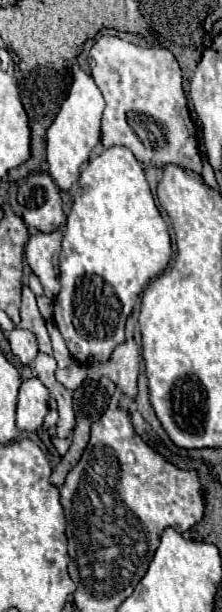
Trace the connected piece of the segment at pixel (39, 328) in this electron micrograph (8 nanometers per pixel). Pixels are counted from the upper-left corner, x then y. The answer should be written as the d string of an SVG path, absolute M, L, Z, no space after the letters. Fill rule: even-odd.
M23 284L21 320L19 320L17 328L27 328L27 330L31 330L31 332L37 336L39 350L45 352L45 354L53 354L53 350L51 350L51 338L49 338L47 328L45 328L45 320L43 320L43 316L39 314L37 304L35 304L35 294L29 290L27 284Z

